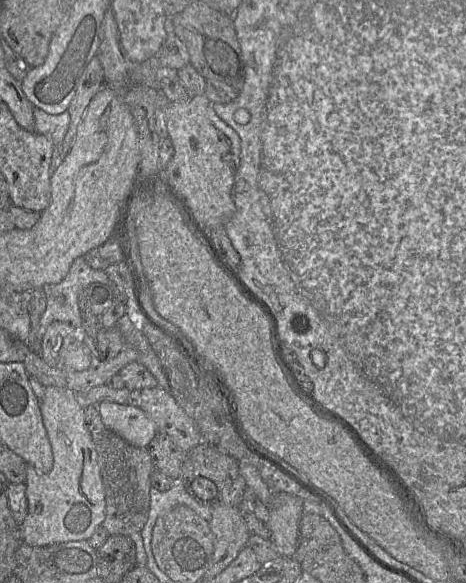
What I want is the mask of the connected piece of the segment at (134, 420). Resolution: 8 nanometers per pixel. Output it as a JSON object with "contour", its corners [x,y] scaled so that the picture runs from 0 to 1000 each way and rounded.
{"contour":[[[219,688],[210,703],[225,734],[283,765],[313,768],[339,741],[333,726],[300,698]]]}

